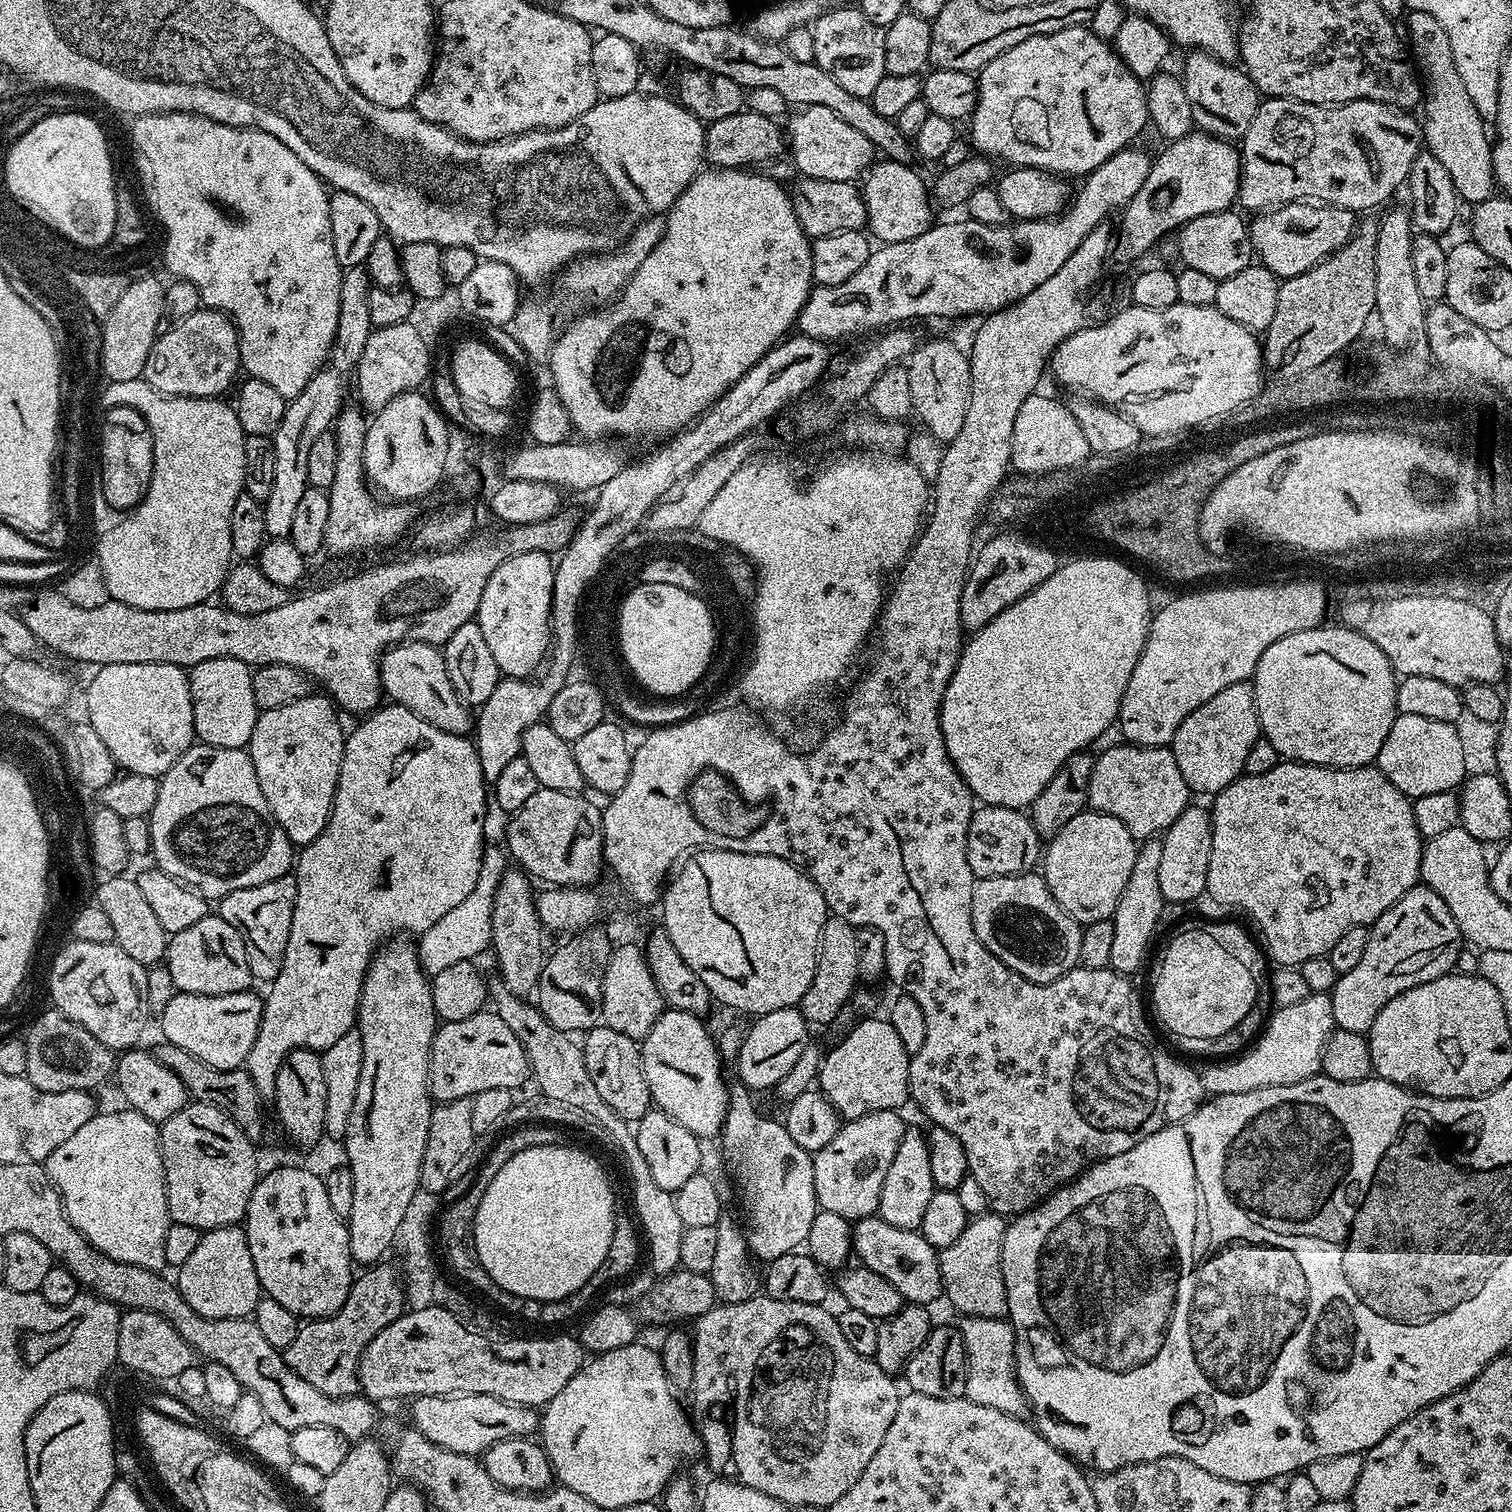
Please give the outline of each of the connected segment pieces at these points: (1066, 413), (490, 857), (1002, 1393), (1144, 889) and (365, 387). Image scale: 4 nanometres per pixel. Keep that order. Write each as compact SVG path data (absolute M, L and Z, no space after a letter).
M1033 394L1026 398L1026 402L1022 402L1022 410L1018 410L1018 418L1014 418L1011 467L1028 476L1040 477L1064 469L1076 470L1090 456L1088 443L1082 435L1082 426L1078 426L1067 403L1059 404L1048 396L1040 395Z
M485 847L482 858L482 870L478 870L478 882L474 882L474 890L463 902L458 902L454 910L438 918L430 930L419 933L418 951L420 965L429 977L442 974L449 966L458 966L458 962L475 961L485 951L489 951L492 943L492 915L494 914L494 894L499 886L501 876L510 868L510 857L503 847Z
M970 1316L961 1319L958 1331L968 1355L968 1377L964 1396L1011 1416L1023 1417L1026 1412L1024 1392L1016 1380L1016 1331L1007 1319Z
M1163 839L1145 840L1137 847L1134 858L1134 870L1130 870L1130 878L1126 882L1126 890L1122 890L1122 898L1118 898L1116 911L1110 919L1114 926L1114 943L1110 950L1110 966L1115 972L1131 977L1144 964L1144 955L1148 952L1148 943L1160 924L1160 915L1166 909L1166 901L1162 894L1162 886L1158 886L1158 866L1162 863Z
M406 322L373 328L354 373L354 392L360 395L359 407L375 414L388 402L394 402L398 394L417 391L420 383L429 379L434 367L433 357L428 357L428 348L429 341L422 339L418 330Z

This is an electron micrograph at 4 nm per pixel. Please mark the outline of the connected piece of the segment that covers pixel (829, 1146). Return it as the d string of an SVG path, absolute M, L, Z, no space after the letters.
M878 1110L874 1114L866 1114L857 1120L841 1123L838 1134L822 1146L812 1156L814 1166L814 1194L817 1205L830 1214L838 1214L849 1222L865 1220L867 1216L874 1216L880 1210L880 1195L882 1182L886 1182L886 1174L890 1170L890 1162L894 1162L894 1154L898 1154L898 1146L904 1137L906 1121L896 1110Z

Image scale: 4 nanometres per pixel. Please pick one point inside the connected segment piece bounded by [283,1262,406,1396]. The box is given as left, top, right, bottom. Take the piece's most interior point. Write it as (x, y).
(327, 1351)

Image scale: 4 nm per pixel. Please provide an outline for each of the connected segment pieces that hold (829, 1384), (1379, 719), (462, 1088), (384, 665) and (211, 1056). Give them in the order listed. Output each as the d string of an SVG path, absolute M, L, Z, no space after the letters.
M768 1298L768 1299L765 1299L765 1301L766 1301L766 1302L765 1302L765 1304L764 1304L764 1312L744 1312L744 1311L748 1311L748 1310L713 1310L713 1311L711 1311L711 1312L708 1312L708 1313L706 1313L706 1315L705 1315L705 1316L697 1316L697 1317L695 1317L695 1320L694 1320L694 1325L695 1325L695 1324L696 1324L696 1328L695 1328L695 1327L693 1327L693 1328L692 1328L692 1329L691 1329L691 1333L692 1333L692 1349L693 1349L693 1350L694 1350L694 1382L693 1382L693 1383L692 1383L692 1391L691 1391L691 1393L690 1393L690 1396L691 1396L691 1399L692 1399L692 1398L694 1398L694 1399L696 1399L696 1401L694 1401L694 1402L693 1402L693 1404L692 1404L692 1408L693 1408L693 1409L692 1409L692 1408L691 1408L691 1411L692 1411L692 1412L693 1412L693 1413L694 1413L694 1420L695 1420L695 1423L696 1423L696 1424L697 1424L697 1425L698 1425L698 1431L699 1431L699 1433L700 1433L700 1442L701 1442L701 1445L702 1445L702 1452L703 1452L703 1455L705 1455L705 1454L706 1454L706 1455L708 1455L708 1464L709 1464L709 1466L710 1466L710 1467L712 1467L712 1468L713 1468L713 1470L714 1470L714 1471L716 1471L716 1472L713 1472L713 1473L716 1473L716 1474L719 1474L719 1475L720 1475L720 1476L721 1476L721 1477L724 1477L724 1478L727 1478L727 1479L730 1479L730 1480L735 1480L735 1481L736 1481L736 1483L737 1483L737 1484L745 1484L745 1485L746 1485L746 1486L750 1486L750 1487L751 1487L751 1488L753 1488L753 1489L754 1489L754 1490L762 1490L762 1494L770 1494L770 1498L778 1498L778 1502L786 1502L786 1503L787 1503L787 1504L790 1504L790 1505L793 1505L793 1506L814 1506L814 1507L815 1507L815 1508L817 1508L817 1509L818 1509L818 1510L827 1510L827 1508L828 1508L828 1507L830 1507L830 1505L832 1505L832 1504L833 1504L833 1503L834 1503L834 1502L838 1502L838 1498L842 1498L842 1494L846 1494L846 1490L850 1490L850 1486L854 1486L854 1482L858 1482L858 1478L862 1478L862 1470L866 1470L866 1466L867 1466L867 1464L868 1464L868 1463L869 1463L869 1462L870 1462L870 1458L874 1458L874 1454L878 1454L878 1446L882 1446L882 1438L886 1438L886 1430L890 1430L890 1422L894 1422L894 1414L898 1414L898 1402L899 1402L899 1401L900 1401L900 1398L901 1398L901 1395L902 1395L902 1392L901 1392L901 1389L900 1389L900 1390L898 1390L898 1389L896 1389L896 1384L895 1384L895 1383L896 1383L896 1382L897 1382L897 1381L896 1381L896 1380L895 1380L895 1379L894 1379L894 1377L893 1377L893 1376L891 1376L891 1375L890 1375L890 1374L886 1374L886 1370L882 1370L882 1366L878 1366L878 1365L877 1365L877 1364L876 1364L876 1362L875 1362L875 1359L872 1359L872 1358L869 1358L869 1357L867 1357L867 1356L863 1356L863 1355L862 1355L862 1354L858 1354L858 1350L854 1350L854 1349L853 1349L853 1348L851 1348L851 1347L850 1347L850 1345L849 1345L849 1344L847 1344L847 1342L846 1342L846 1337L844 1337L844 1335L843 1335L843 1334L842 1334L842 1330L841 1330L841 1329L840 1329L840 1321L839 1321L839 1319L837 1319L837 1317L836 1317L836 1316L835 1316L835 1315L833 1315L833 1316L831 1316L831 1314L830 1314L830 1313L828 1313L828 1312L827 1312L827 1310L826 1310L826 1309L827 1309L827 1307L824 1307L824 1306L821 1306L821 1305L818 1305L818 1304L803 1304L803 1303L802 1303L802 1302L786 1302L786 1301L785 1301L785 1300L774 1300L774 1299L771 1299L771 1298Z
M1343 626L1328 627L1311 628L1310 630L1295 632L1286 638L1278 638L1278 642L1274 642L1274 646L1270 646L1266 650L1266 654L1262 654L1262 658L1256 667L1256 674L1250 681L1254 702L1258 710L1260 731L1263 739L1268 740L1270 745L1274 746L1274 750L1278 750L1278 754L1285 761L1302 764L1321 764L1324 768L1363 768L1375 761L1376 755L1382 750L1382 742L1386 742L1386 734L1390 734L1390 726L1394 726L1396 721L1398 715L1396 711L1398 676L1397 673L1392 671L1386 654L1382 654L1382 650L1378 650L1378 646L1374 646L1374 642L1370 642L1370 638L1358 634L1352 628Z
M481 1010L470 1018L445 1020L437 1027L428 1063L428 1090L433 1101L467 1100L482 1090L516 1090L529 1076L522 1042L495 1011Z
M417 640L393 644L380 658L380 687L391 703L406 706L406 710L438 726L438 730L446 730L459 736L473 731L473 713L468 713L471 712L469 705L454 690L444 665L443 651L437 645Z
M249 990L247 992L235 992L234 994L214 994L213 996L199 996L198 994L190 994L189 992L177 992L174 998L170 998L170 1002L166 1002L166 1010L164 1012L159 1013L158 1020L160 1020L160 1028L164 1031L163 1039L167 1041L169 1044L173 1044L174 1046L182 1046L182 1050L190 1050L190 1054L194 1054L194 1058L202 1058L202 1062L206 1062L206 1066L214 1066L218 1070L234 1070L235 1068L241 1067L246 1057L250 1054L250 1046L254 1046L254 1038L258 1038L258 1026L262 1022L262 1010L264 1009L264 1001L258 995L255 996L255 991Z

